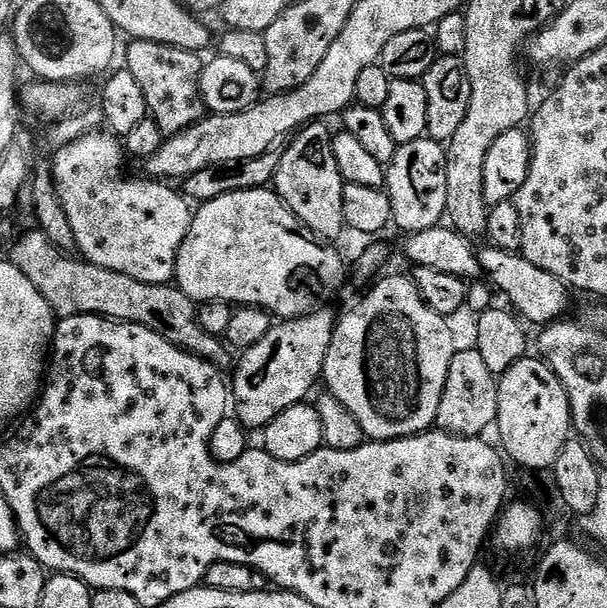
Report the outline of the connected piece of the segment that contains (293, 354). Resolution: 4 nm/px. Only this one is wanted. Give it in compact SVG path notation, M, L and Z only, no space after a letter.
M318 310L297 320L281 320L251 350L240 353L237 373L233 380L231 376L231 404L236 420L246 430L264 430L280 412L308 397L305 395L322 379L334 327L335 316L329 310Z

